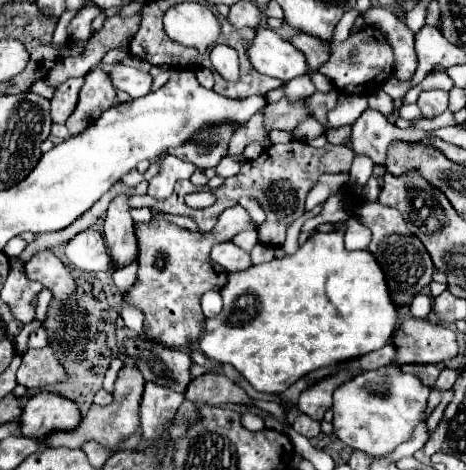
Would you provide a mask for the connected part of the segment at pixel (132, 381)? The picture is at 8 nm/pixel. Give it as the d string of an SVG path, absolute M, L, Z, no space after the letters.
M127 356L123 360L123 368L119 372L119 378L115 382L115 392L113 392L113 402L105 408L105 410L89 410L87 418L73 430L73 432L57 432L53 436L47 436L45 440L45 446L53 446L53 448L59 448L59 446L65 446L65 448L81 448L83 442L87 440L95 440L99 442L101 446L113 450L117 448L123 438L129 438L137 428L139 428L139 404L141 404L141 394L143 394L143 388L145 388L145 380L135 364L135 358Z

